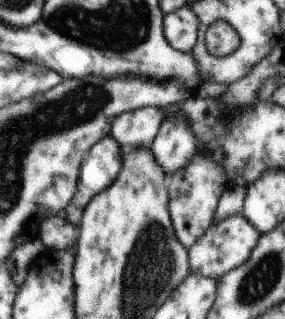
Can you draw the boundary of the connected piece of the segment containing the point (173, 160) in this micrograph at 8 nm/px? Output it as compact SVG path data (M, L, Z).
M179 111L166 116L150 148L153 158L167 176L185 169L197 153L197 140L191 124Z

